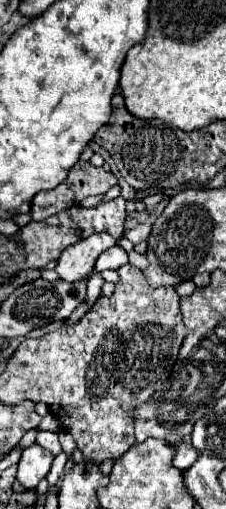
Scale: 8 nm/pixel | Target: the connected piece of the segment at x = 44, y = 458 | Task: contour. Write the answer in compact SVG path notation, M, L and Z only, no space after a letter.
M30 445L28 449L24 449L22 459L18 461L18 475L16 479L26 487L26 489L36 489L38 481L42 481L52 465L54 455L46 449L42 449L40 445Z

